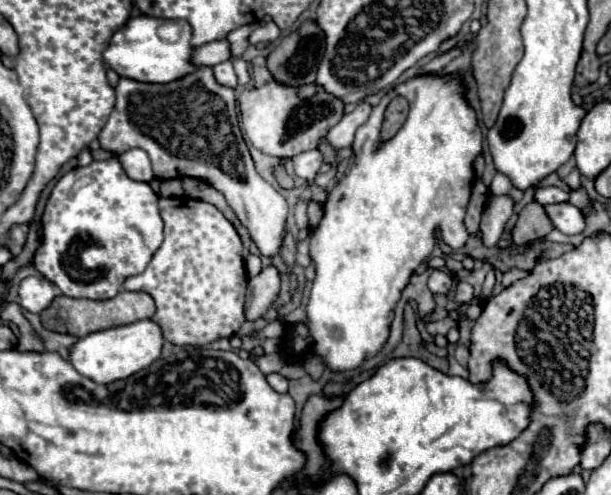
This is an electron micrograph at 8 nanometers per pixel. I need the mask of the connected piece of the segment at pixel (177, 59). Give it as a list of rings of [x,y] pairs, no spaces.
[[[136,16],[130,18],[114,36],[110,46],[104,50],[104,62],[122,78],[132,78],[138,82],[152,82],[152,84],[168,84],[176,82],[188,74],[194,74],[198,70],[196,64],[192,64],[192,32],[190,28],[184,28],[178,42],[164,42],[158,34],[158,24],[166,20],[160,18],[148,18],[148,16]]]

